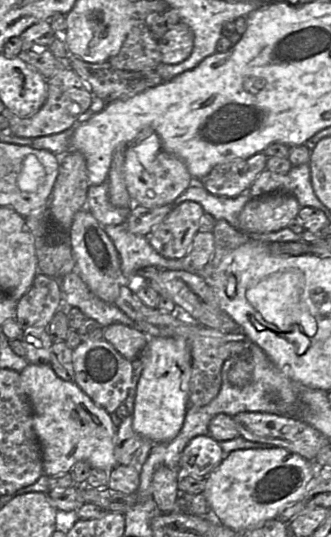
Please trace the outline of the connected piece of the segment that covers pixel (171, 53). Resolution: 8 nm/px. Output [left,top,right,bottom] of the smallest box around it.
[157,22,194,64]

